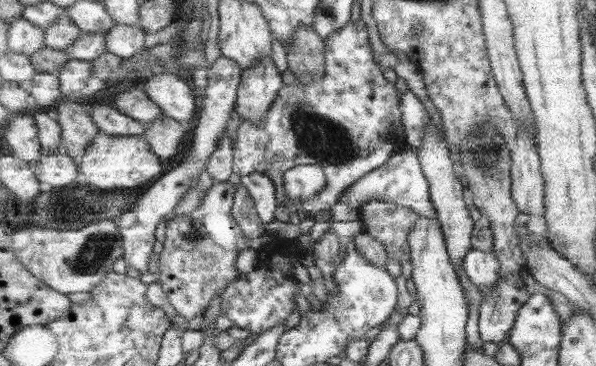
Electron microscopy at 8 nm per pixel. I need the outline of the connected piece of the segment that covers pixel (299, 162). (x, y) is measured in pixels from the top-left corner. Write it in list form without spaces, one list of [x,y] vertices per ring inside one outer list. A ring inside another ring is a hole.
[[[359,17],[358,20],[349,22],[343,29],[335,31],[333,35],[330,35],[328,39],[325,39],[325,43],[327,46],[325,79],[321,82],[313,82],[311,84],[303,84],[296,81],[296,84],[285,85],[280,92],[280,97],[276,99],[272,109],[268,111],[268,114],[263,118],[261,123],[255,125],[246,119],[241,119],[242,123],[237,130],[237,140],[234,142],[234,173],[241,177],[251,175],[255,172],[267,174],[267,177],[271,178],[271,181],[273,181],[277,188],[279,206],[287,207],[291,211],[307,211],[307,213],[311,213],[313,217],[317,217],[319,213],[323,213],[324,211],[330,212],[337,203],[344,199],[344,194],[347,189],[352,185],[355,185],[355,183],[357,183],[364,175],[371,173],[371,171],[375,171],[378,167],[387,163],[397,152],[400,152],[403,147],[407,146],[405,126],[402,122],[402,109],[400,108],[401,94],[397,91],[397,87],[394,85],[395,83],[389,83],[389,81],[383,77],[384,69],[374,60],[375,53],[373,53],[371,43],[369,43],[369,31],[367,31],[367,25],[365,25],[363,19]],[[298,168],[318,168],[325,170],[328,179],[325,189],[317,197],[314,197],[309,201],[293,201],[287,195],[284,186],[284,176],[287,171]]]

